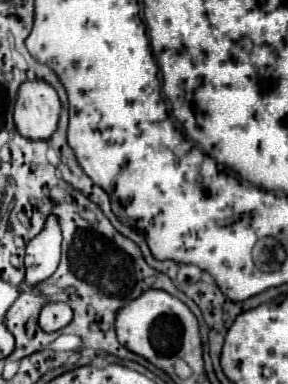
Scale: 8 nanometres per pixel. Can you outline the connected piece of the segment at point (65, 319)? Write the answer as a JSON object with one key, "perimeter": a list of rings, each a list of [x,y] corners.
{"perimeter":[[[53,302],[47,304],[39,314],[39,326],[45,332],[57,332],[65,328],[73,320],[73,310],[65,302]]]}

